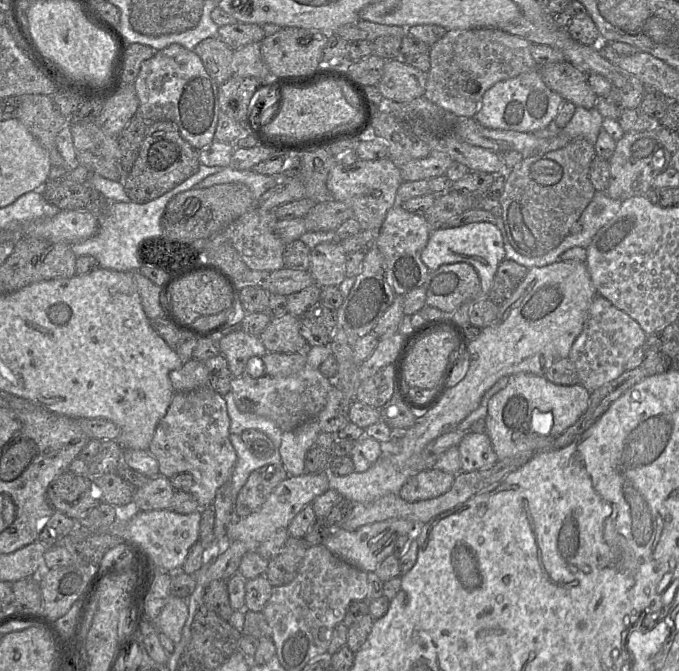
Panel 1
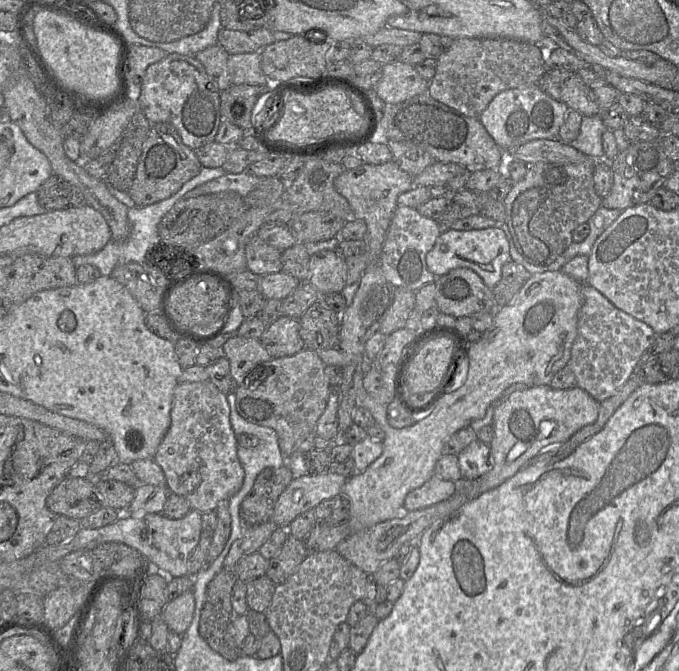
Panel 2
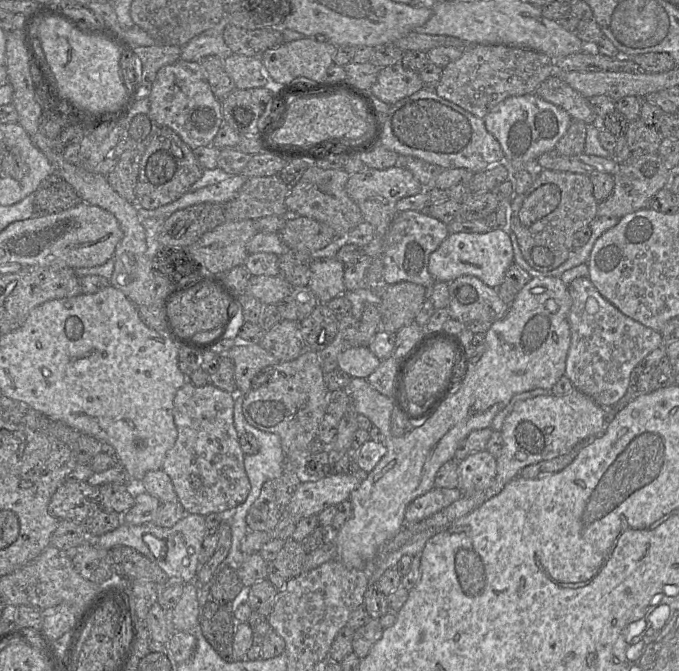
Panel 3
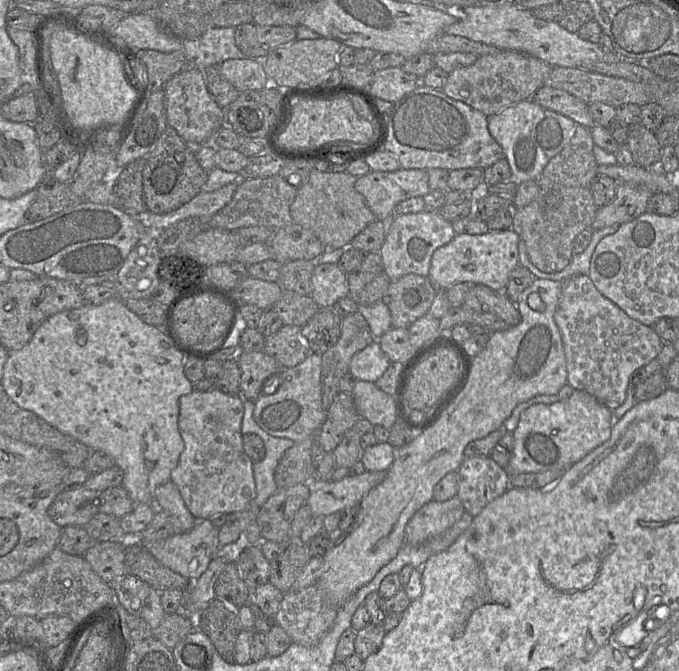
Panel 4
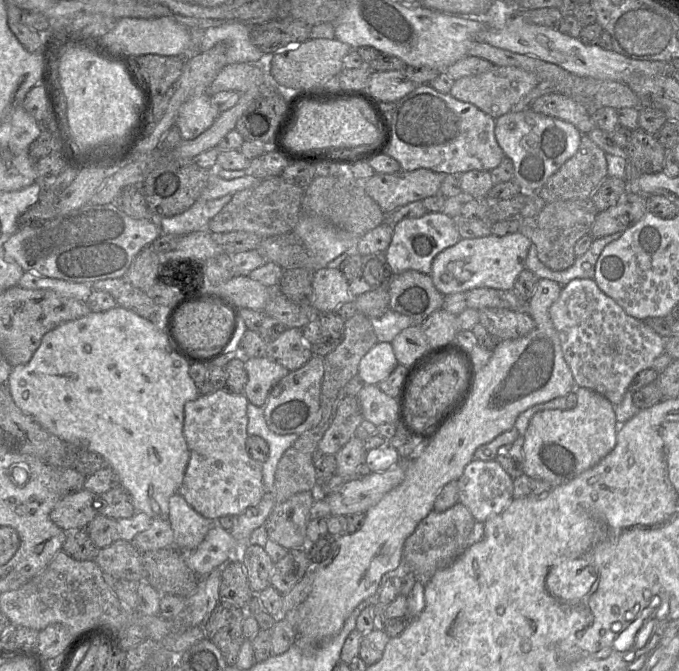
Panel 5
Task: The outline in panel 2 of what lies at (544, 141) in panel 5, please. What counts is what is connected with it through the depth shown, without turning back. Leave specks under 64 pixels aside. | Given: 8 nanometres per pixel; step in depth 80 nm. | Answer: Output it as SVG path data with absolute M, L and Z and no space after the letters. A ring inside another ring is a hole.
M538 84L505 90L496 95L479 120L490 136L505 152L513 152L536 139L558 139L568 106L541 90Z

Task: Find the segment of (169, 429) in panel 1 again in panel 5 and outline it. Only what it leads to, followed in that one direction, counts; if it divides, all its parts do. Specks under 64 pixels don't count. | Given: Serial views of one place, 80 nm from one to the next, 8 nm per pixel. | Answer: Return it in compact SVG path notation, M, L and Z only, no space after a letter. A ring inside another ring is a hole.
M219 389L199 395L184 406L183 434L190 457L178 493L211 521L227 515L238 516L264 496L263 463L252 459L246 448L248 403L243 393Z

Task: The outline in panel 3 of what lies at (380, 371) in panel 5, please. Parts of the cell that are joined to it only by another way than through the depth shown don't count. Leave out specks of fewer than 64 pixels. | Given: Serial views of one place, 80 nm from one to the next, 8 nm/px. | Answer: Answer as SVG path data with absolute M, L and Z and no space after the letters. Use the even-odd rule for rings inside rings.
M368 346L352 347L339 355L338 367L352 378L364 378L374 372L381 360Z

